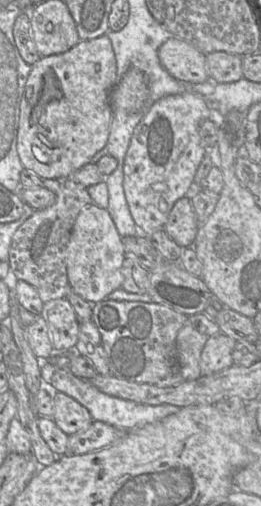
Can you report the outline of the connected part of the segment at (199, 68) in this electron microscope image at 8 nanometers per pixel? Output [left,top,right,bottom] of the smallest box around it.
[158,36,208,84]

